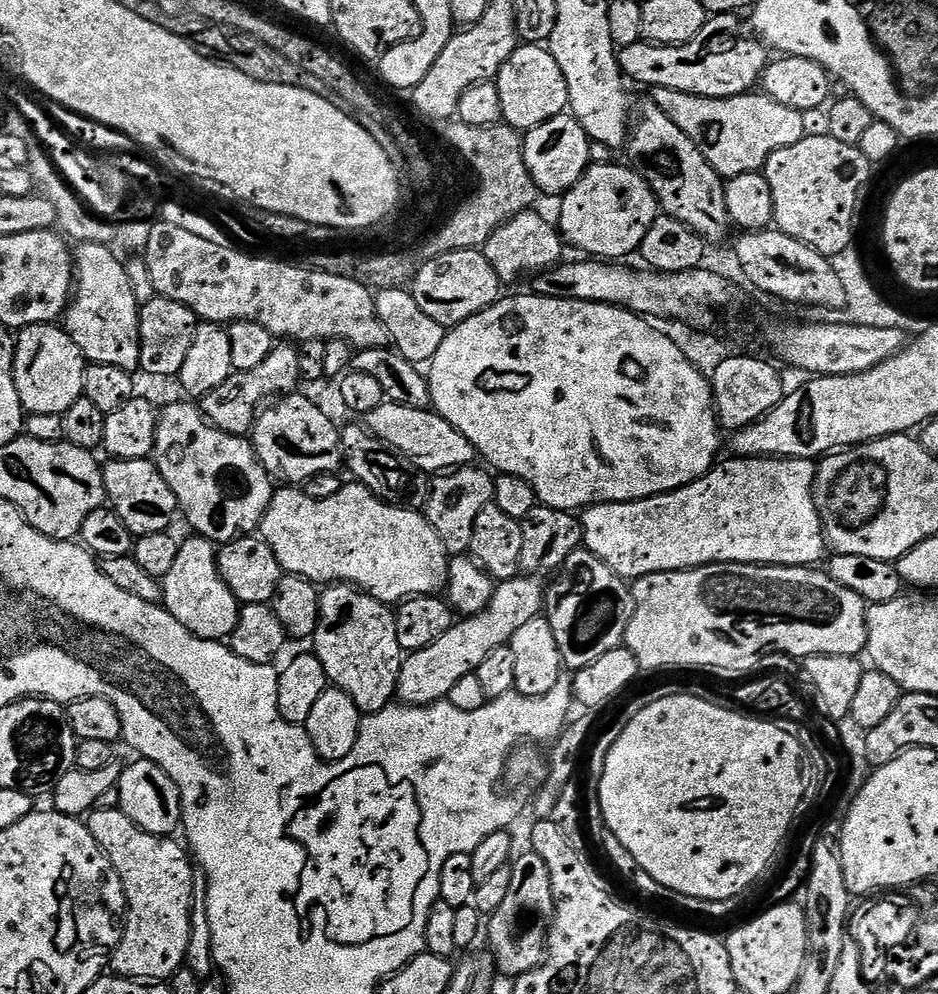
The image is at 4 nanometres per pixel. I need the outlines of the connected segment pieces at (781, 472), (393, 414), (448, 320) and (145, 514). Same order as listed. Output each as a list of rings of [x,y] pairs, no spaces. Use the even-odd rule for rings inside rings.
[[[779,456],[731,459],[721,459],[705,476],[673,492],[630,502],[593,504],[583,509],[579,517],[584,535],[583,547],[606,562],[614,574],[629,582],[655,572],[685,572],[688,568],[701,568],[707,564],[758,564],[785,568],[819,565],[826,556],[826,541],[812,493],[816,464],[812,460]]]
[[[386,402],[378,406],[378,410],[368,412],[366,427],[386,447],[406,457],[413,468],[424,474],[443,474],[475,465],[478,460],[475,446],[461,432],[454,430],[446,418],[428,408],[411,408]]]
[[[454,250],[433,260],[424,260],[410,281],[410,291],[419,308],[445,326],[461,324],[466,318],[486,310],[502,296],[502,285],[494,266],[486,262],[483,251]],[[501,291],[501,292],[500,292]]]
[[[109,459],[107,463],[103,465],[107,503],[118,514],[118,518],[126,522],[126,530],[130,530],[133,537],[169,531],[173,527],[172,519],[178,516],[178,505],[174,490],[166,486],[166,478],[162,478],[155,463],[151,459]]]

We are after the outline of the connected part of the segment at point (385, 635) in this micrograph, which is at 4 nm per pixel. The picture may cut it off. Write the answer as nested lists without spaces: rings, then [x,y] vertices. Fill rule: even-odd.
[[[333,584],[320,592],[320,617],[316,633],[310,637],[314,654],[322,662],[331,687],[340,688],[350,698],[362,714],[375,714],[393,703],[398,686],[402,650],[398,646],[396,614],[389,605],[378,602],[367,592],[346,584]]]

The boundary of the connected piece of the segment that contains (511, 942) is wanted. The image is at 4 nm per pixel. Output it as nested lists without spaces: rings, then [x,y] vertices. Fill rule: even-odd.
[[[531,850],[517,855],[510,864],[510,887],[502,906],[486,920],[487,947],[496,959],[501,977],[515,978],[544,963],[548,946],[548,929],[554,914],[554,890],[550,890],[550,870],[546,862]]]

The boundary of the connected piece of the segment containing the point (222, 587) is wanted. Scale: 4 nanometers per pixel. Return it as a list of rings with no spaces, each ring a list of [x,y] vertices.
[[[192,534],[189,537],[188,541],[180,544],[178,558],[174,558],[174,567],[170,569],[170,574],[162,577],[163,607],[198,638],[227,641],[234,626],[238,626],[242,605],[230,586],[222,582],[216,565],[217,545],[205,536]]]

